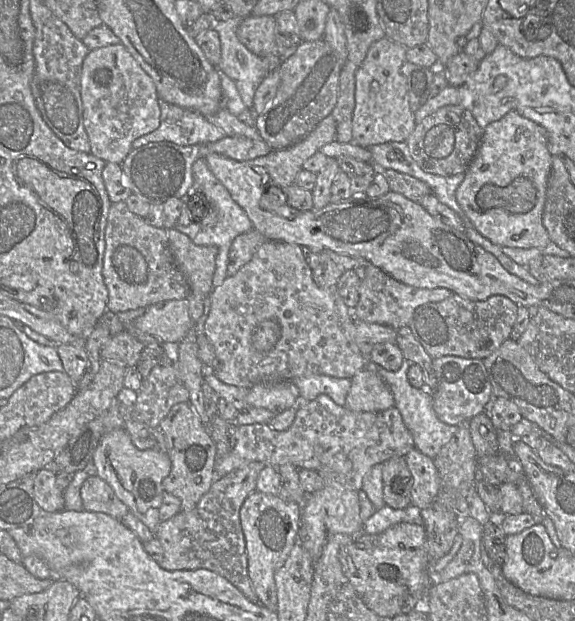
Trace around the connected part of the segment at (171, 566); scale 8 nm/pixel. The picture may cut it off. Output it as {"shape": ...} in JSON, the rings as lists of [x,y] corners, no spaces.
{"shape":[[[254,461],[223,477],[216,477],[195,508],[180,511],[170,519],[162,521],[155,532],[164,552],[160,566],[167,571],[211,570],[231,582],[248,600],[259,603],[248,575],[240,509],[246,498],[256,490],[258,477],[264,466],[263,462]]]}

